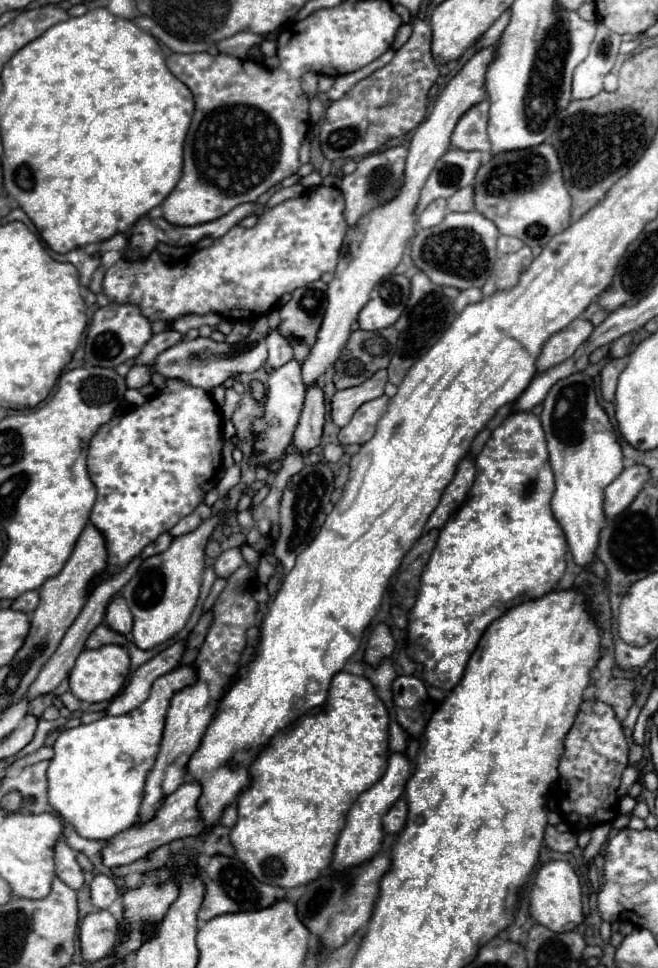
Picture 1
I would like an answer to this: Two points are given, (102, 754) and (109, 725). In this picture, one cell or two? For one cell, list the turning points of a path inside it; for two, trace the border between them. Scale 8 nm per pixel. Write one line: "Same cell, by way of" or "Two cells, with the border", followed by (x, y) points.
Same cell, by way of (113, 739)

